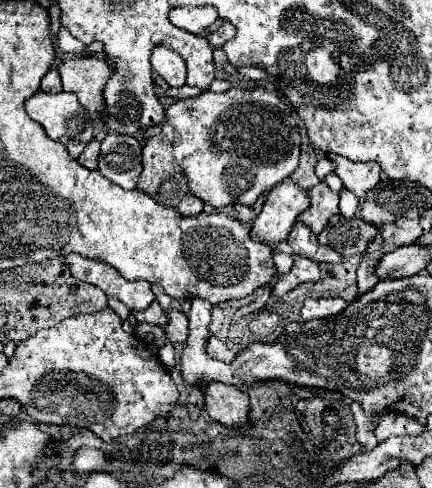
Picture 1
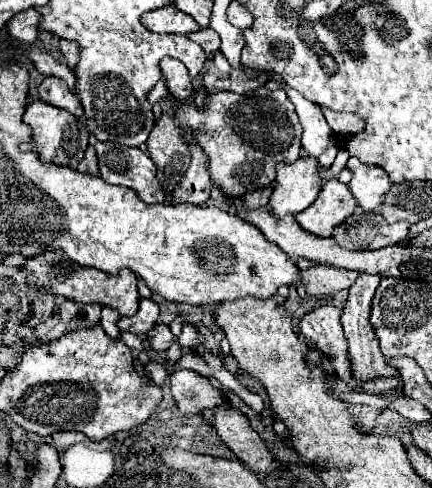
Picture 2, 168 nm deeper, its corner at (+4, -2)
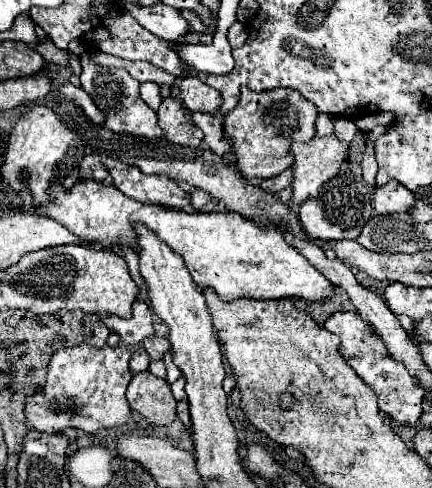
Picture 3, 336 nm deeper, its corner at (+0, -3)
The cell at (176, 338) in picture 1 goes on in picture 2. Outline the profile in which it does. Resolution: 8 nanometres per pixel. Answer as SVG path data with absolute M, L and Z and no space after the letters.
M156 324L150 332L148 332L148 342L154 350L168 350L172 346L172 332L170 326L166 324Z

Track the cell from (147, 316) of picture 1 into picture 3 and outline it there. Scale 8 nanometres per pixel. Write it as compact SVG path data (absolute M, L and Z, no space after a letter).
M134 301L132 305L132 317L120 319L120 317L102 317L104 325L120 337L120 343L124 345L136 345L144 341L146 337L154 335L152 329L152 311L144 301Z

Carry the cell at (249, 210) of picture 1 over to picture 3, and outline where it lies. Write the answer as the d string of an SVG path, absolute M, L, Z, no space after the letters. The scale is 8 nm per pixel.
M286 169L286 171L282 171L282 173L276 175L276 177L264 179L260 187L262 187L264 191L268 191L268 193L280 193L280 191L284 191L286 187L290 187L290 181L292 181L292 169Z

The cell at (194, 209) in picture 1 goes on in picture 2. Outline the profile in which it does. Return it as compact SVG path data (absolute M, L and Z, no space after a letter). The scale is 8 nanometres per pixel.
M190 132L186 134L192 150L192 164L182 176L178 190L172 194L172 202L192 202L192 204L206 204L212 190L212 180L208 174L208 160L204 152L192 142Z

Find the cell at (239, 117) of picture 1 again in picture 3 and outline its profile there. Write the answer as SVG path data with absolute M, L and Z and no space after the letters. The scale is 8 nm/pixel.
M244 87L236 109L224 117L224 133L232 139L240 173L248 177L248 181L254 181L276 177L288 169L294 161L294 155L290 153L292 141L310 141L316 135L318 113L318 107L296 89L280 87L256 93Z

